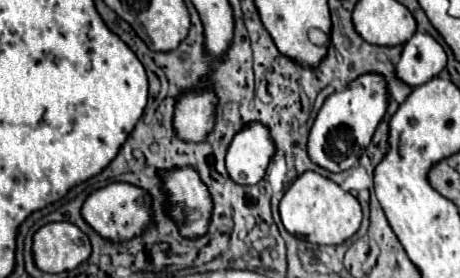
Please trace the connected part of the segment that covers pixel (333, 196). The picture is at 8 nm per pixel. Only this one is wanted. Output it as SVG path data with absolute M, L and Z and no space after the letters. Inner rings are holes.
M307 171L293 181L281 199L279 213L285 229L291 235L303 237L315 245L339 245L347 241L353 233L357 233L363 217L361 205L351 193L313 171Z

